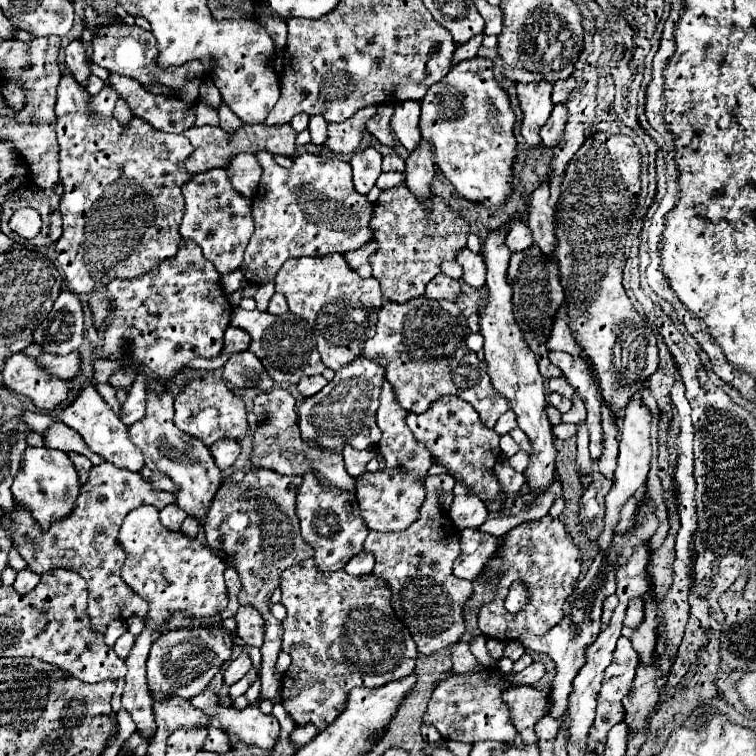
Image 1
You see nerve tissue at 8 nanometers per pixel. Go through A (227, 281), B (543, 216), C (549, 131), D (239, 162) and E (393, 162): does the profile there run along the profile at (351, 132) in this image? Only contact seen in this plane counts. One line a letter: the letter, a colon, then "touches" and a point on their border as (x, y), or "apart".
A: apart
B: apart
C: apart
D: apart
E: apart

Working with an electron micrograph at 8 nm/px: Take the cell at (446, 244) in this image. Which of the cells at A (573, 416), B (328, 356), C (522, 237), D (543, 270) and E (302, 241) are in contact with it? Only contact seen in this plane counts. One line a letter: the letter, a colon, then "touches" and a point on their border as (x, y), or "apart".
A: apart
B: touches (379, 287)
C: apart
D: apart
E: touches (369, 221)

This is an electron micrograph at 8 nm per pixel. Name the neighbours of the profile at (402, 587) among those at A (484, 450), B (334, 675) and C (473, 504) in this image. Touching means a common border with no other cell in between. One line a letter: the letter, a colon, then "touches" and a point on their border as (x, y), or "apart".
A: touches (453, 477)
B: touches (395, 613)
C: touches (450, 519)

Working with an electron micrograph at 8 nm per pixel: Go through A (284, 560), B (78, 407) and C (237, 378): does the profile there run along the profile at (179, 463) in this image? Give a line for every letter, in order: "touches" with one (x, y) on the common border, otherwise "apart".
A: touches (212, 500)
B: touches (136, 445)
C: apart

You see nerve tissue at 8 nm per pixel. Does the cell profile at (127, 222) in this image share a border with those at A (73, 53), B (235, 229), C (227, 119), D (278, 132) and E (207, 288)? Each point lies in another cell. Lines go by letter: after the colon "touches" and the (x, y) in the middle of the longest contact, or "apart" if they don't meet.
A: touches (75, 79)
B: touches (184, 206)
C: apart
D: touches (189, 154)
E: touches (147, 271)

